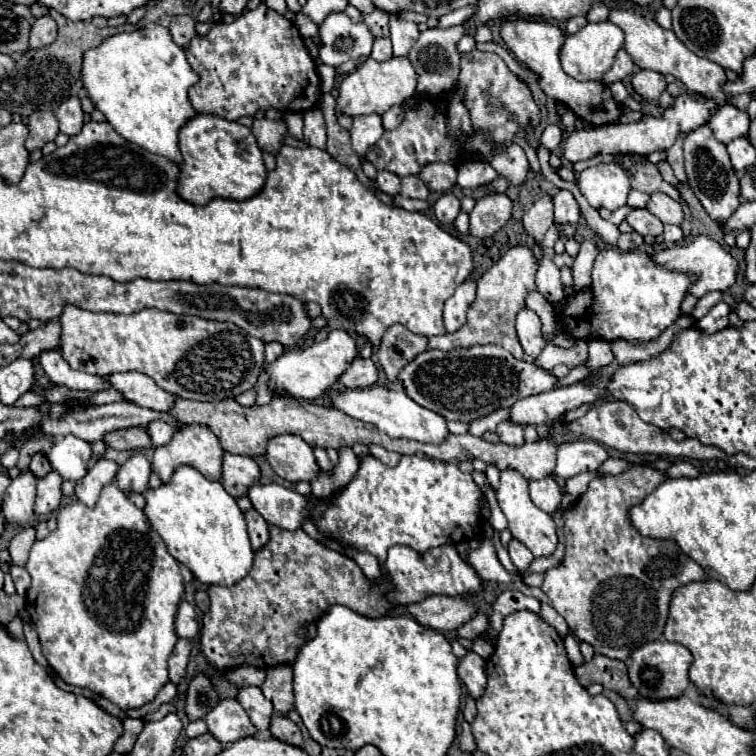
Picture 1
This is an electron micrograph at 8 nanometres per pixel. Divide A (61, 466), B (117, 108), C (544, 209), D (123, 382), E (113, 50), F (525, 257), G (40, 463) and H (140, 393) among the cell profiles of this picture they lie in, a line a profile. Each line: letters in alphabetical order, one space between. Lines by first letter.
A
B E
C
D H
F
G

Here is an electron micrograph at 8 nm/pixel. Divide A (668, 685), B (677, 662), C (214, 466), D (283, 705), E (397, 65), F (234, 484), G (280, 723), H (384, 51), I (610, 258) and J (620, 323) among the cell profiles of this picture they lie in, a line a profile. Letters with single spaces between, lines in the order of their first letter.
A B
C
D
E
F
G
H
I J

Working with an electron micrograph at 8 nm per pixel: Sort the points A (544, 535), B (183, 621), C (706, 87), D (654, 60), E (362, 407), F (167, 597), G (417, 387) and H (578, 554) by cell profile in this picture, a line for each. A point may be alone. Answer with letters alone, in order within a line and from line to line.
A
B
C D
E
F
G
H

